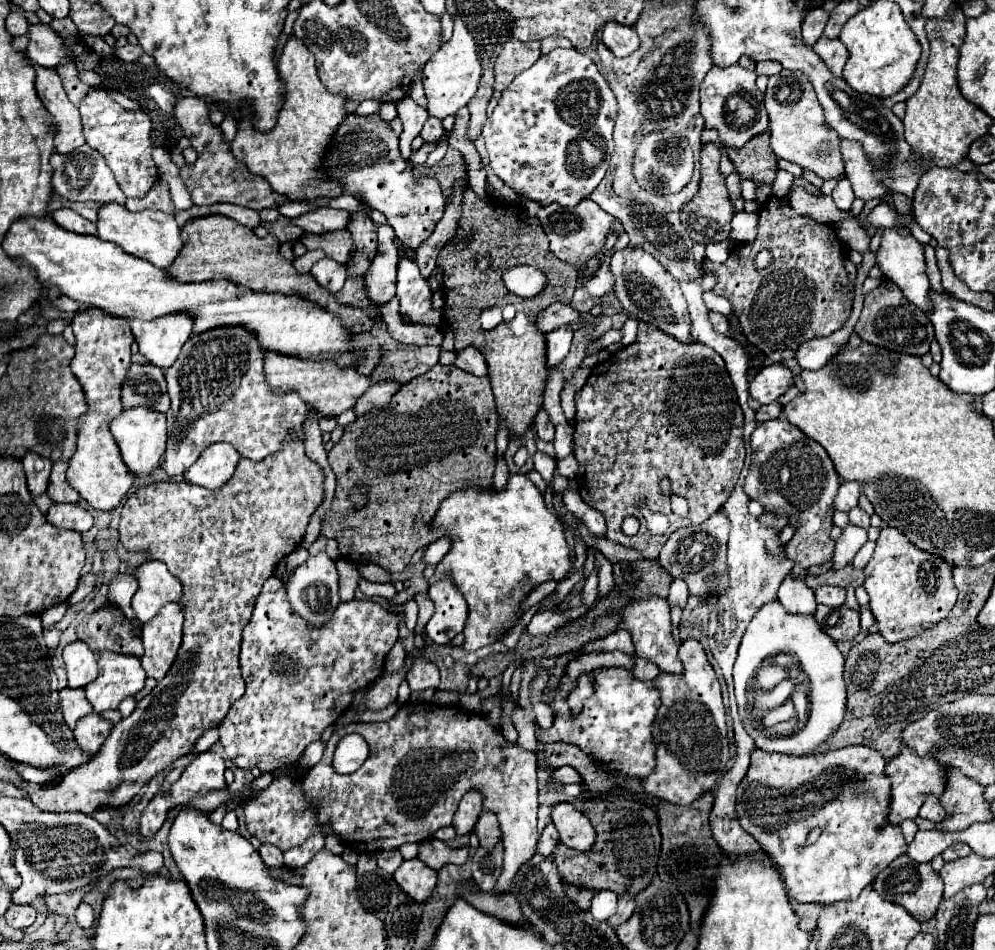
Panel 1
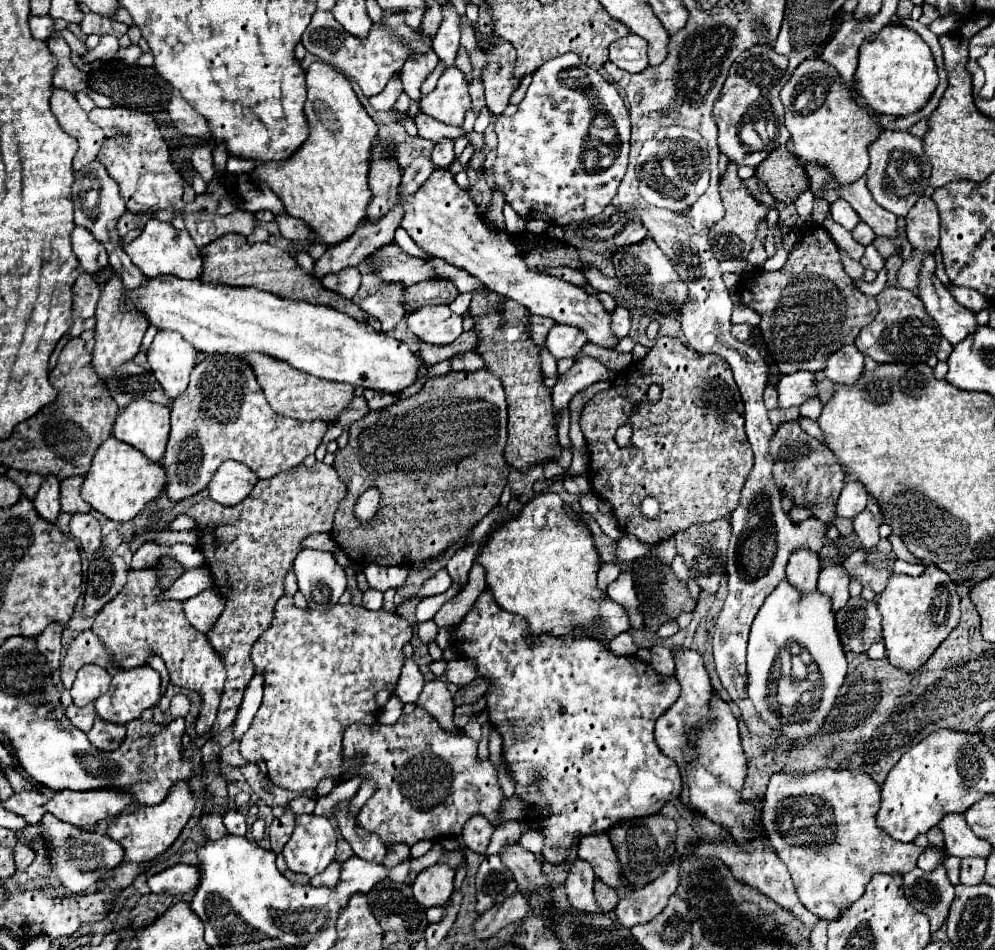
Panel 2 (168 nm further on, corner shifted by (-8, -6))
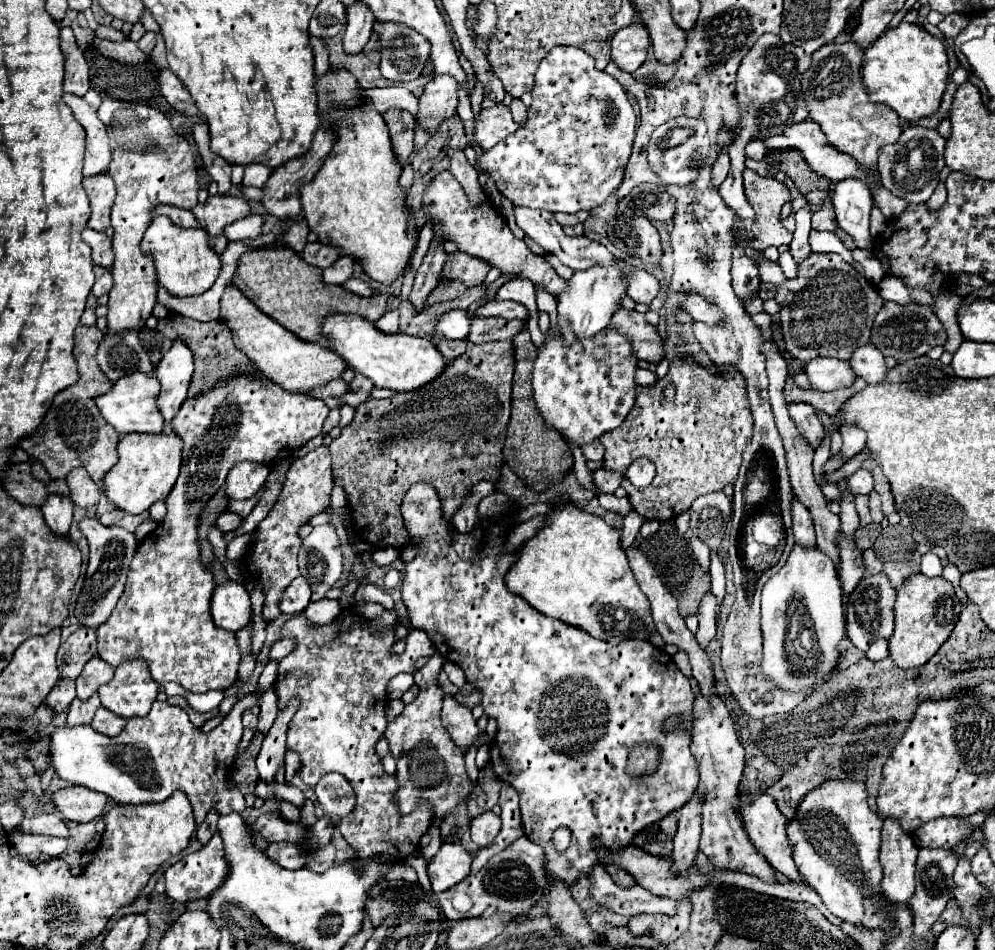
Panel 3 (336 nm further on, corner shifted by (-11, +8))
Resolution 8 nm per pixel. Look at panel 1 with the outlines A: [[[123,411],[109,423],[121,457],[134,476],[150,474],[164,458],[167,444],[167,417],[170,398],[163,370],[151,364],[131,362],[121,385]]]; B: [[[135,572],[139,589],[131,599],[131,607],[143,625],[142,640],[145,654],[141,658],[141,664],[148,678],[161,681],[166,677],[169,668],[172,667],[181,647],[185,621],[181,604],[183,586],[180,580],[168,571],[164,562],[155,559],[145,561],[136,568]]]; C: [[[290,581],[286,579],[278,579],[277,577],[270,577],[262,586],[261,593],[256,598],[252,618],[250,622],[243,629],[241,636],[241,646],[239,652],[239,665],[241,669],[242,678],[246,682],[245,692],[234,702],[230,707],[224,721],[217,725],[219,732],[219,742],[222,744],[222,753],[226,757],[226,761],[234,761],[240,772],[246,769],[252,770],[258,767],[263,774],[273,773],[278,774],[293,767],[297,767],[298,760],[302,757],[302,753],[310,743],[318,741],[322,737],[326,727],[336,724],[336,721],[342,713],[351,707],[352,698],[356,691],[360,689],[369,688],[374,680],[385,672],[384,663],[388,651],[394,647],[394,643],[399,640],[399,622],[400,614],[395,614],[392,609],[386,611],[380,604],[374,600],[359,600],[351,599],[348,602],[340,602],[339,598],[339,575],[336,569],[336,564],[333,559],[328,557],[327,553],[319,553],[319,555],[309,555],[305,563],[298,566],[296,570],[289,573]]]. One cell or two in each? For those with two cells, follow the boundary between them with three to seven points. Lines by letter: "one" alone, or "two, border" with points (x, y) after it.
A: two, border (123, 409), (141, 405), (154, 408), (164, 414)
B: two, border (182, 608), (175, 602), (167, 602), (153, 617), (142, 624)
C: two, border (286, 581), (284, 591), (291, 610), (313, 625), (321, 625), (330, 620), (341, 602)

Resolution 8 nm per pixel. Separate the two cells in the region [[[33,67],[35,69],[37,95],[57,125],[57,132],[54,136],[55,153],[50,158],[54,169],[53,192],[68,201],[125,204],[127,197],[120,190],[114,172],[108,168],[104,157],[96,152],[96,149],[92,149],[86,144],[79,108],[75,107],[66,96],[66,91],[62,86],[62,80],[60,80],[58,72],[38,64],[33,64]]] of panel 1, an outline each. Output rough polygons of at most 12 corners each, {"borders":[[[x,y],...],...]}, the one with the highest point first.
{"borders":[[[33,64],[37,95],[57,125],[55,152],[86,144],[79,108],[56,70]],[[87,144],[50,158],[53,192],[125,204],[114,172]]]}

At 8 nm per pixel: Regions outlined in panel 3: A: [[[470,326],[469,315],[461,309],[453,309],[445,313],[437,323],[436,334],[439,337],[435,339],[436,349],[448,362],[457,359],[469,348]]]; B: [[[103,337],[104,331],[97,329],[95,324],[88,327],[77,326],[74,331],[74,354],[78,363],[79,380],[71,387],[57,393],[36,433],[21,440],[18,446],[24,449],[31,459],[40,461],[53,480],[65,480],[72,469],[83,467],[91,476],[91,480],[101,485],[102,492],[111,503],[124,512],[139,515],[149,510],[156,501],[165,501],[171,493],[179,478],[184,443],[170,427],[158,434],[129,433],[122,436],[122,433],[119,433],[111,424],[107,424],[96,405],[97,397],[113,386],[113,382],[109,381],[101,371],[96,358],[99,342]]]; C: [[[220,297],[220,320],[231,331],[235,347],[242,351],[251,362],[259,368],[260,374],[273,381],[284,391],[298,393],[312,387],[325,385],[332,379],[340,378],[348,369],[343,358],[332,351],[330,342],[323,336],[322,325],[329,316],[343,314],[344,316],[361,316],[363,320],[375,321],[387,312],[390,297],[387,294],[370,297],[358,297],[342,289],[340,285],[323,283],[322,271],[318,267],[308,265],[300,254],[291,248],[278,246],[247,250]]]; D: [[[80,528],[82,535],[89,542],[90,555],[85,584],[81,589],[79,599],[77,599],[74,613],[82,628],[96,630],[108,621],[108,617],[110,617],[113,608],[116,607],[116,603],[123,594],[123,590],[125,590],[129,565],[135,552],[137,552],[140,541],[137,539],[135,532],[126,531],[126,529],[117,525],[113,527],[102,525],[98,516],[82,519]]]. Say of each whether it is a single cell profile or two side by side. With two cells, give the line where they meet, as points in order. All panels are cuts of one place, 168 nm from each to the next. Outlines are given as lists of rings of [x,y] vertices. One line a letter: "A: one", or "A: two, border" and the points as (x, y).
A: two, border (439, 337), (445, 336), (451, 339), (467, 340)
B: two, border (122, 436), (116, 444), (116, 463), (106, 473), (101, 484)
C: two, border (232, 281), (266, 315), (276, 320), (299, 338), (330, 347)
D: one

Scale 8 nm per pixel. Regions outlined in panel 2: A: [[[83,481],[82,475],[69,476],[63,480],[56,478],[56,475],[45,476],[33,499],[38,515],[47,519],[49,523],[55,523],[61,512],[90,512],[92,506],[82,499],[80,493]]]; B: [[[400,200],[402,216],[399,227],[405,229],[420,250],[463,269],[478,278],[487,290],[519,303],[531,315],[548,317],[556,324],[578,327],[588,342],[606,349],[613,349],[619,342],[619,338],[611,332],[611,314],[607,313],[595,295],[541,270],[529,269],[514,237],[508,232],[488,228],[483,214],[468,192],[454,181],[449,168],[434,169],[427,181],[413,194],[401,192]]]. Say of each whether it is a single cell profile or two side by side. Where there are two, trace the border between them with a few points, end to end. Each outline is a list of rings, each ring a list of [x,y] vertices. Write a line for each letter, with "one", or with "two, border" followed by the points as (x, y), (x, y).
A: two, border (59, 480), (59, 496), (61, 511)
B: one

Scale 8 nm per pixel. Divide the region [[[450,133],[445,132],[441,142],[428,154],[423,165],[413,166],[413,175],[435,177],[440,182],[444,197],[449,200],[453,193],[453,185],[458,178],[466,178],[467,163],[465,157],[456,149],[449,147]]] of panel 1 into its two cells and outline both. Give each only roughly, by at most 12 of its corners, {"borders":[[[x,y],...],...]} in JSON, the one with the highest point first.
{"borders":[[[445,132],[438,146],[428,154],[425,165],[438,163],[448,149],[448,137]],[[449,147],[433,166],[413,166],[413,175],[435,177],[449,200],[458,178],[466,178],[465,157]]]}

